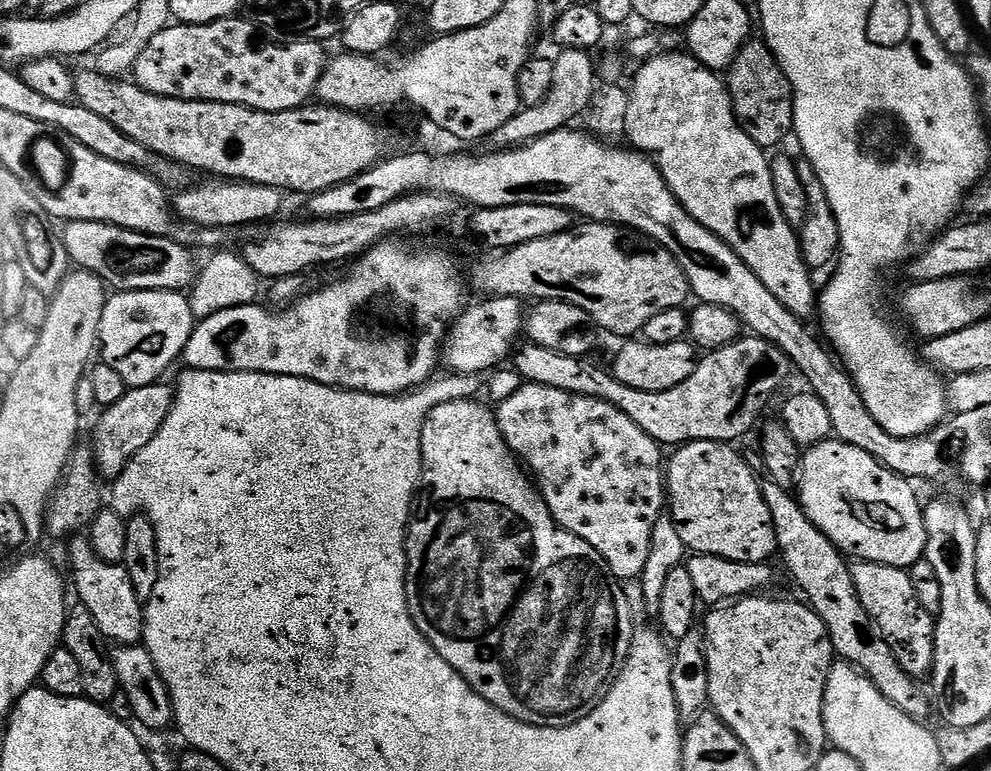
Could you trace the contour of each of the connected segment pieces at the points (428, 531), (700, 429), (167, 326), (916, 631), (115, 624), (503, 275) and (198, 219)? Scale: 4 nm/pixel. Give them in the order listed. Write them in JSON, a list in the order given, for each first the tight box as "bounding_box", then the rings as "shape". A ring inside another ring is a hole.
[{"bounding_box":[406,398,638,728],"shape":[[[469,398],[442,402],[442,406],[434,406],[434,410],[430,410],[430,414],[422,426],[422,466],[424,467],[424,473],[420,476],[418,499],[415,501],[414,511],[408,521],[408,539],[406,541],[408,545],[408,581],[406,582],[408,612],[414,618],[418,630],[422,630],[422,634],[430,642],[430,646],[434,646],[434,650],[438,650],[438,654],[442,654],[442,658],[446,658],[446,662],[450,662],[450,666],[454,666],[454,670],[458,674],[462,674],[464,681],[482,698],[486,698],[486,702],[490,702],[495,708],[510,714],[516,720],[533,724],[535,728],[565,728],[574,722],[582,722],[582,718],[589,716],[604,701],[608,691],[616,685],[616,679],[620,677],[620,672],[624,669],[624,663],[628,661],[634,630],[638,624],[634,619],[630,602],[627,601],[627,596],[624,593],[625,585],[616,579],[616,576],[610,570],[610,566],[602,558],[602,554],[598,554],[598,550],[594,550],[594,546],[590,546],[590,542],[582,542],[582,538],[570,534],[552,517],[548,504],[544,501],[544,497],[541,496],[539,488],[536,487],[535,483],[530,479],[529,473],[522,467],[516,453],[509,450],[508,443],[502,438],[502,430],[498,428],[495,411],[491,407],[487,408],[486,405],[479,404],[478,401],[479,399]]]},{"bounding_box":[515,334,790,446],"shape":[[[751,334],[734,341],[733,344],[727,344],[701,355],[694,374],[690,374],[686,382],[661,392],[634,390],[626,386],[626,382],[618,382],[618,378],[613,376],[607,367],[599,368],[588,356],[558,354],[558,350],[548,350],[546,346],[538,346],[531,342],[521,343],[515,349],[515,360],[515,372],[524,382],[554,386],[555,389],[566,390],[579,396],[610,402],[612,406],[618,406],[618,410],[622,410],[626,418],[630,418],[637,426],[642,426],[642,430],[646,430],[646,434],[650,434],[650,438],[654,438],[661,446],[667,444],[679,446],[688,444],[691,440],[737,442],[736,440],[742,439],[755,426],[764,403],[779,390],[780,383],[787,378],[788,372],[790,373],[787,356],[772,341]]]},{"bounding_box":[98,291,197,389],"shape":[[[183,291],[116,292],[109,295],[106,306],[102,310],[98,352],[103,363],[114,366],[114,370],[122,378],[122,382],[126,382],[128,389],[150,386],[163,377],[160,375],[175,360],[179,361],[183,357],[186,342],[190,342],[190,334],[197,323],[197,317],[192,315],[192,307],[188,301],[188,296]]]},{"bounding_box":[851,560,936,677],"shape":[[[865,560],[853,563],[851,569],[854,590],[858,590],[858,602],[862,602],[862,610],[870,614],[882,638],[886,638],[888,644],[895,646],[896,657],[902,670],[906,670],[908,676],[927,677],[934,662],[936,622],[929,612],[922,610],[922,605],[914,594],[914,586],[910,582],[908,571]]]},{"bounding_box":[67,540,144,646],"shape":[[[75,540],[67,545],[67,563],[72,564],[72,580],[76,583],[77,594],[80,595],[79,603],[84,604],[90,614],[94,614],[94,622],[98,622],[105,640],[116,646],[140,644],[144,639],[144,604],[138,594],[134,594],[134,582],[130,582],[130,574],[124,569],[123,563],[111,564],[100,560],[98,554],[94,554],[91,540]]]},{"bounding_box":[471,224,688,338],"shape":[[[581,224],[581,228],[576,226],[562,234],[501,251],[493,255],[493,260],[478,261],[472,268],[471,291],[473,288],[485,297],[518,296],[528,302],[565,300],[586,310],[597,329],[624,336],[620,338],[643,333],[644,324],[654,314],[662,314],[662,310],[687,305],[688,279],[674,254],[659,246],[639,248],[637,237],[626,234],[618,224]]]},{"bounding_box":[173,181,283,230],"shape":[[[209,181],[192,186],[175,196],[173,209],[181,221],[202,228],[229,230],[232,226],[266,220],[276,215],[282,206],[283,195],[279,189],[247,182]]]}]

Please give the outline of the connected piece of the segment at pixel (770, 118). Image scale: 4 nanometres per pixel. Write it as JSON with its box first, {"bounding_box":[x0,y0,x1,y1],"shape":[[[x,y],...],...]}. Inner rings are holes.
{"bounding_box":[726,38,792,150],"shape":[[[752,38],[742,46],[738,58],[734,58],[731,68],[726,73],[726,87],[732,99],[732,109],[736,120],[750,138],[754,138],[757,146],[765,150],[772,150],[775,144],[780,144],[784,139],[789,139],[792,132],[792,87],[786,74],[780,69],[780,63],[774,53],[770,51],[763,39]]]}

